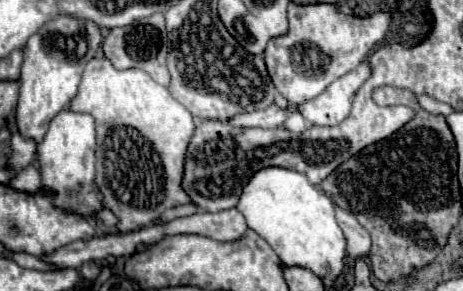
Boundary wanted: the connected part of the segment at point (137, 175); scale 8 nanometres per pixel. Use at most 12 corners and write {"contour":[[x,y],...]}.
{"contour":[[105,56],[71,100],[97,124],[97,186],[121,232],[187,204],[193,118]]}

